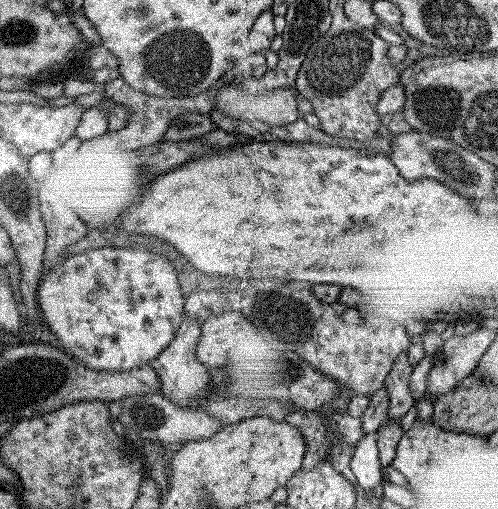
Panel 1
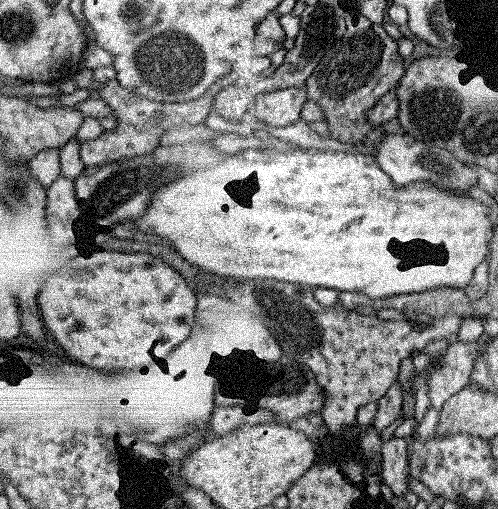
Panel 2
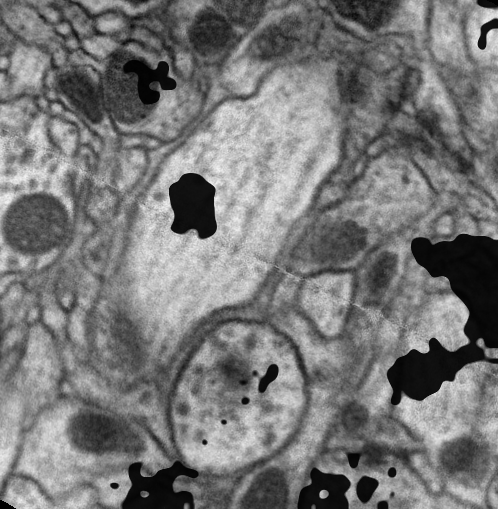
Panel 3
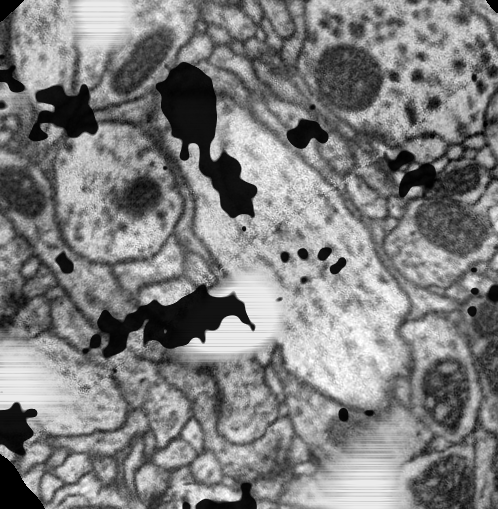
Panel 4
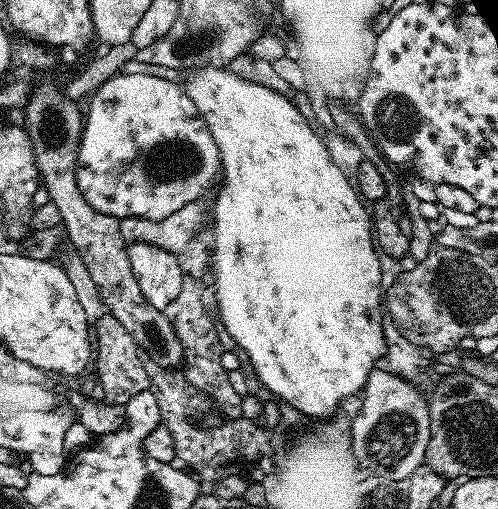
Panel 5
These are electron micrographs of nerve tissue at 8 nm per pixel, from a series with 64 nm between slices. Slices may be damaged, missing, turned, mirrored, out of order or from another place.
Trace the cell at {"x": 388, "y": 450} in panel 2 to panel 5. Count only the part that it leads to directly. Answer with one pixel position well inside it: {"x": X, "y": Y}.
{"x": 160, "y": 445}

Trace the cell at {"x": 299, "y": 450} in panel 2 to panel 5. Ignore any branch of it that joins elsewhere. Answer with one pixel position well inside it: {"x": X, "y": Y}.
{"x": 29, "y": 299}

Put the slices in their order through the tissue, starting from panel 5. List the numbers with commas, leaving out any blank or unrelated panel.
5, 4, 3, 1, 2

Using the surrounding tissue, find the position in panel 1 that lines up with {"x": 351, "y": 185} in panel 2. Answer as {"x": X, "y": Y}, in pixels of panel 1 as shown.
{"x": 360, "y": 182}

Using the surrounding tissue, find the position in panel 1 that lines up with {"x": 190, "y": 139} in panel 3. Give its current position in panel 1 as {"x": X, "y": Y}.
{"x": 338, "y": 151}

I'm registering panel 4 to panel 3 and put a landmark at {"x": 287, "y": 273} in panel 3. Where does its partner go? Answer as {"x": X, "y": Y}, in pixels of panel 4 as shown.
{"x": 212, "y": 275}

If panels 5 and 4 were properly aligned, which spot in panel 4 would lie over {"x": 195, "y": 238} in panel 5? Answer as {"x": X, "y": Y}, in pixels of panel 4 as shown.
{"x": 195, "y": 260}

